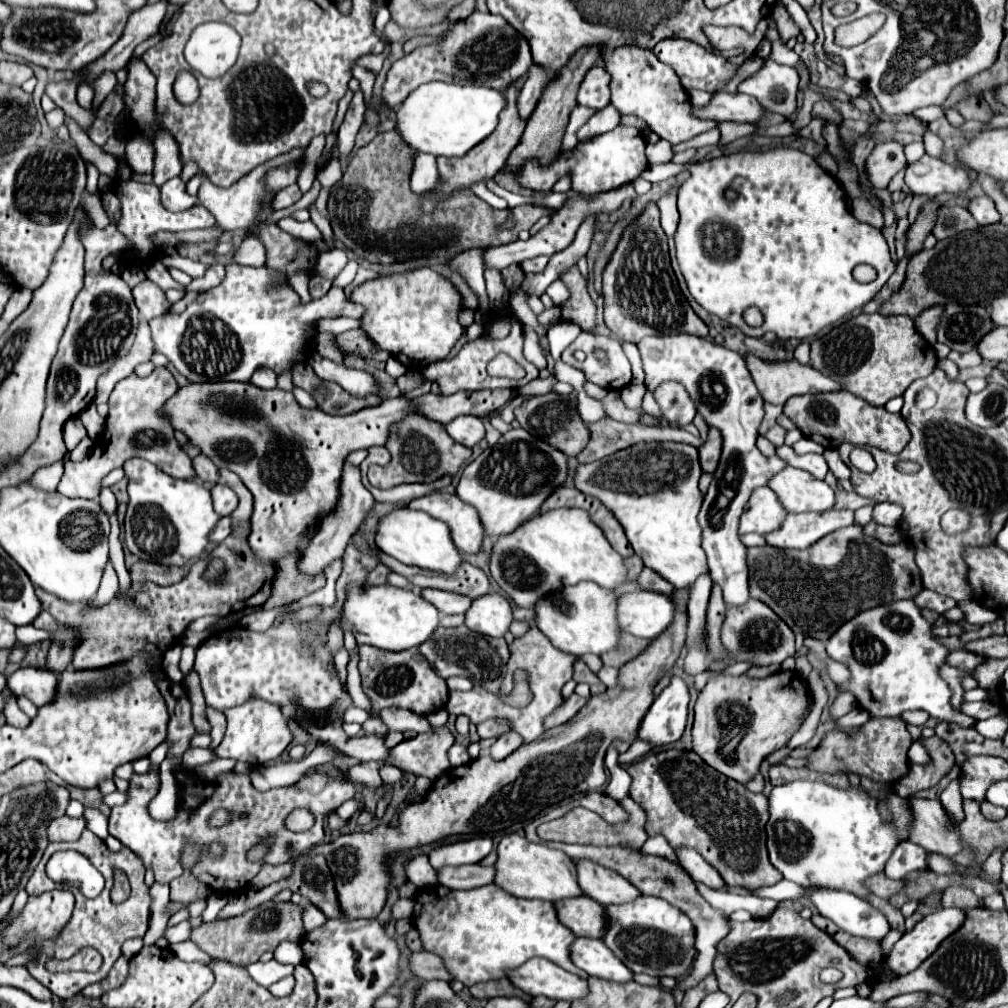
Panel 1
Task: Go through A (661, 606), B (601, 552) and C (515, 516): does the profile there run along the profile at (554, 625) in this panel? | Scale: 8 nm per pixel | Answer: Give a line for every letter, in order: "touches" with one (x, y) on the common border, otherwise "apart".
A: touches (615, 614)
B: touches (573, 585)
C: apart

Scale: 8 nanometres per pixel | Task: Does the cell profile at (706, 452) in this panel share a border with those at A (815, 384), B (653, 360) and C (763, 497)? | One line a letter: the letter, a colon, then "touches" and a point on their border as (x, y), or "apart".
A: apart
B: touches (721, 446)
C: apart

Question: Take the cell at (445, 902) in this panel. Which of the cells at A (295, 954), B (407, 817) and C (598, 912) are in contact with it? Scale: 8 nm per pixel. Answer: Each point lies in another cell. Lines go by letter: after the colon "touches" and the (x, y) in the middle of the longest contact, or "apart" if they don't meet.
A: apart
B: apart
C: touches (560, 921)

